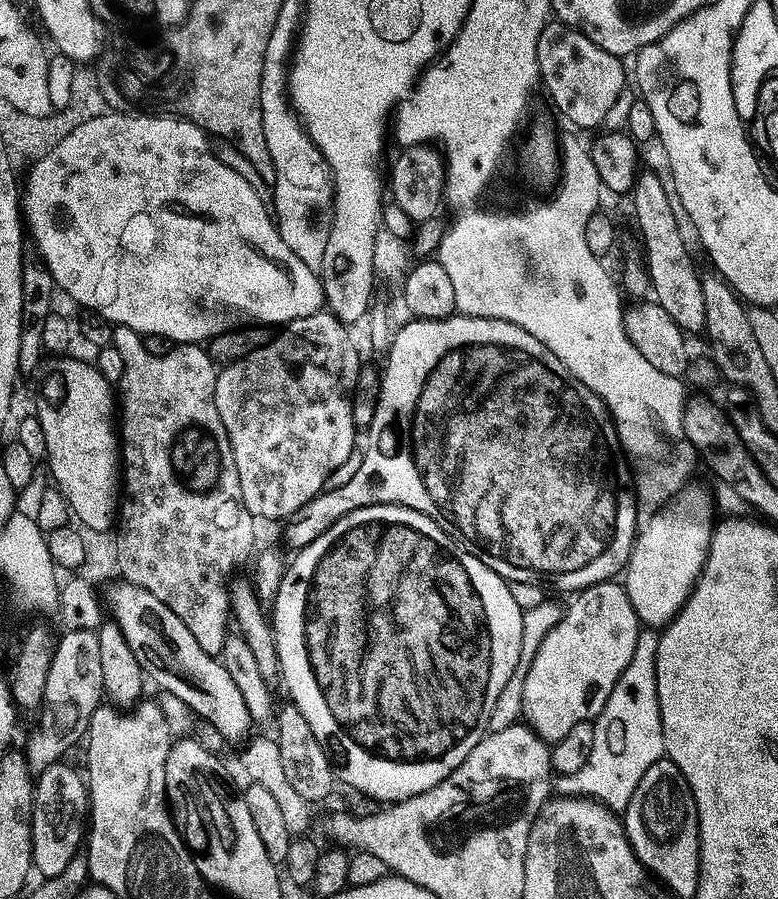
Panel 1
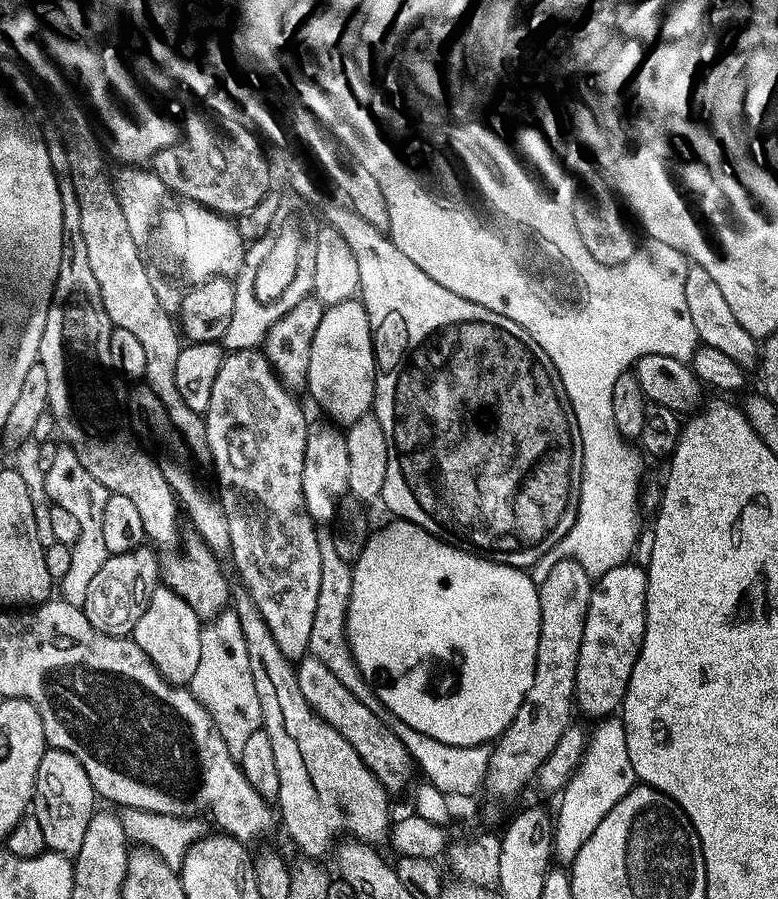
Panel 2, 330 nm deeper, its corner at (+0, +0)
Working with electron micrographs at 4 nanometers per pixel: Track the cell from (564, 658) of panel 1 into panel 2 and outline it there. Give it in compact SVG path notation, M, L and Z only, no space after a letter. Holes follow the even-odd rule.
M629 562L623 564L621 568L615 568L610 570L604 576L599 577L595 581L592 590L592 605L588 611L588 617L586 618L586 638L582 638L582 654L578 658L578 678L576 679L576 699L574 701L575 707L580 708L588 716L593 716L593 721L603 722L609 718L615 717L617 713L624 707L624 699L628 693L628 687L630 686L630 678L634 674L634 666L638 662L638 658L642 654L642 646L644 645L644 639L646 638L646 606L648 605L648 574L643 567L635 568L635 563Z

